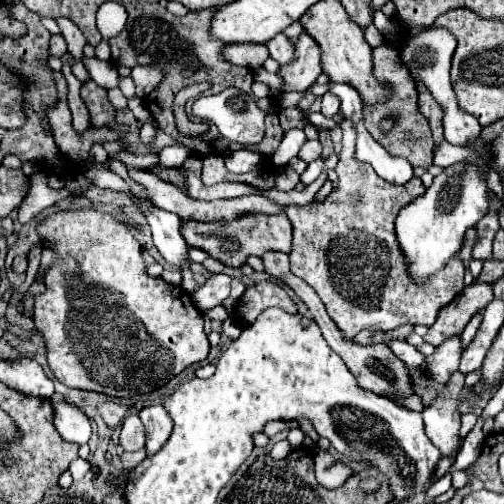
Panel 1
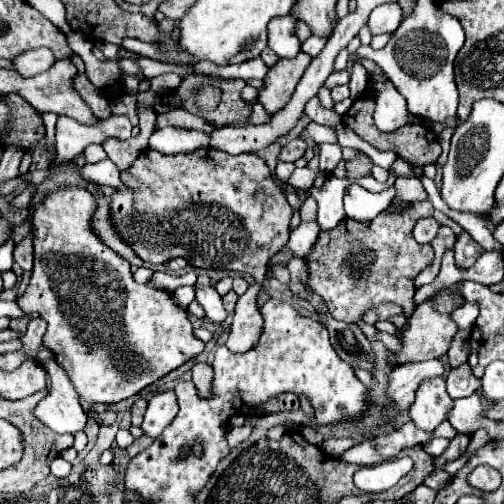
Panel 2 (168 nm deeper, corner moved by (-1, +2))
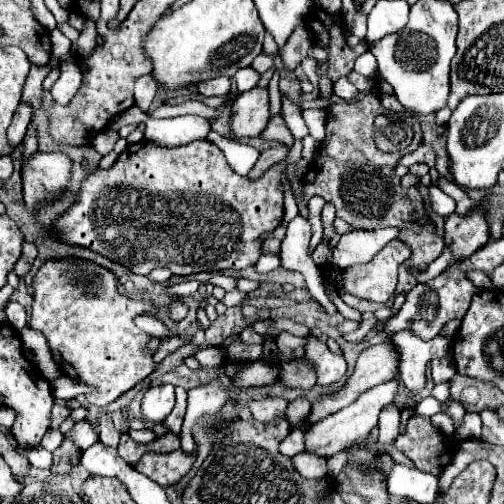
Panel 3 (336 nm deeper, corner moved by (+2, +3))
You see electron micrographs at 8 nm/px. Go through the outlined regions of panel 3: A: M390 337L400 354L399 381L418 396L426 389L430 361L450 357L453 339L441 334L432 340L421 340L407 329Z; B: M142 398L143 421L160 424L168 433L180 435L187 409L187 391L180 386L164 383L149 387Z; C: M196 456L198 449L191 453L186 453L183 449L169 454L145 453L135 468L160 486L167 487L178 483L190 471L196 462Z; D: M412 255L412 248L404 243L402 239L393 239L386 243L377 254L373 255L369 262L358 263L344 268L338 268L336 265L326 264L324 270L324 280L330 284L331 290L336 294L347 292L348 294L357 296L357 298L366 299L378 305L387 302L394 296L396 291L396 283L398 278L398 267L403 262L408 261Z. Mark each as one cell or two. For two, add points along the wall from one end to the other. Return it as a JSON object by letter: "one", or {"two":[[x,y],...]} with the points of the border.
{"A":"one","B":{"two":[[175,387],[174,405],[162,422]]},"C":"one","D":"one"}

